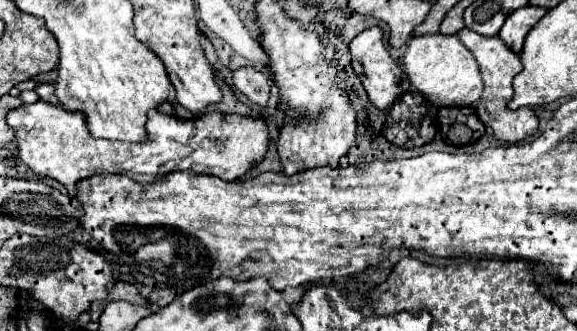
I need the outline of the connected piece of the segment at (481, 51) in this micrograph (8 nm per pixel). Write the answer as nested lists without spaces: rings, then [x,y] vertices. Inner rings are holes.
[[[462,29],[458,33],[458,37],[470,49],[470,53],[474,55],[474,59],[480,65],[480,73],[482,73],[482,81],[484,81],[484,91],[482,91],[480,101],[474,105],[480,121],[486,127],[492,129],[496,139],[506,141],[506,143],[518,143],[518,141],[534,135],[536,129],[538,129],[538,117],[536,117],[534,109],[526,109],[526,107],[522,107],[518,111],[510,111],[508,109],[508,103],[510,103],[510,99],[514,95],[512,79],[514,79],[514,75],[518,75],[522,71],[520,57],[514,55],[512,49],[508,49],[498,35],[496,37],[484,37],[484,35],[476,35],[472,29]]]

